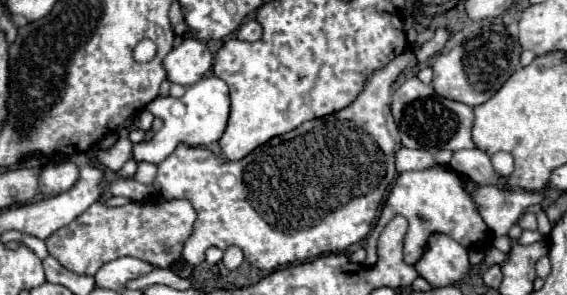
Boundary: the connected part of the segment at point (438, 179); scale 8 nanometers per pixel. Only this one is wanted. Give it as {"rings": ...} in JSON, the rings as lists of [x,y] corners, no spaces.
{"rings":[[[432,166],[426,170],[418,170],[418,172],[402,172],[396,178],[394,188],[390,190],[390,196],[382,208],[376,228],[368,236],[368,242],[366,242],[368,256],[366,256],[364,264],[372,266],[376,262],[376,258],[378,258],[376,240],[378,240],[382,228],[396,214],[402,214],[408,220],[408,232],[404,238],[404,260],[410,266],[414,266],[418,262],[418,258],[422,258],[422,254],[428,248],[428,238],[432,234],[446,234],[470,250],[488,246],[486,222],[482,222],[482,218],[478,218],[478,210],[474,210],[474,198],[470,198],[470,190],[464,184],[466,184],[466,180],[458,172],[444,168],[444,166]]]}

